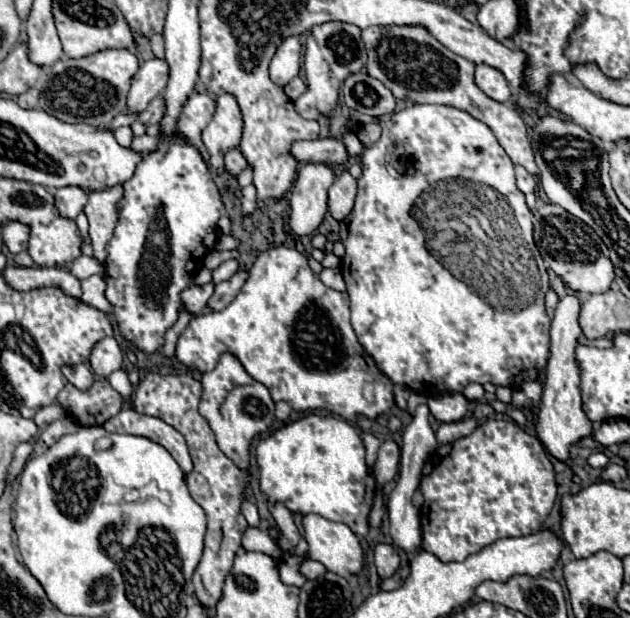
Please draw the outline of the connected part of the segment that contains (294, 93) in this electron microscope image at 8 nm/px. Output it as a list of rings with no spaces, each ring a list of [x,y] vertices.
[[[297,76],[297,78],[293,78],[287,86],[285,86],[285,94],[291,98],[291,100],[297,100],[301,94],[305,94],[307,92],[307,84]]]

